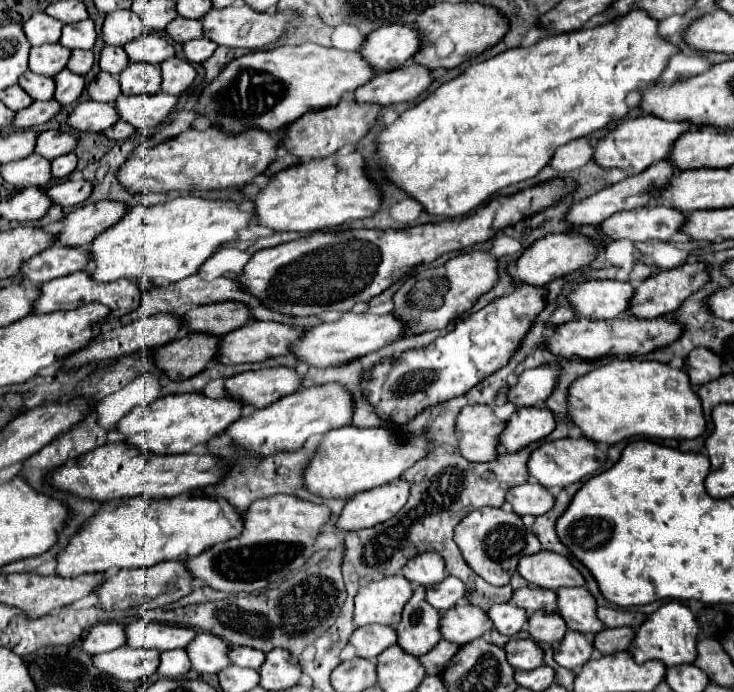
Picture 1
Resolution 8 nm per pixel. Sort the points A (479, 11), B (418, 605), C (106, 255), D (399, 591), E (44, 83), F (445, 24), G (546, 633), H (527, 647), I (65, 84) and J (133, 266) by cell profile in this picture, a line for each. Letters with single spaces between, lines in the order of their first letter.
A F
B
C J
D
E
G
H
I

